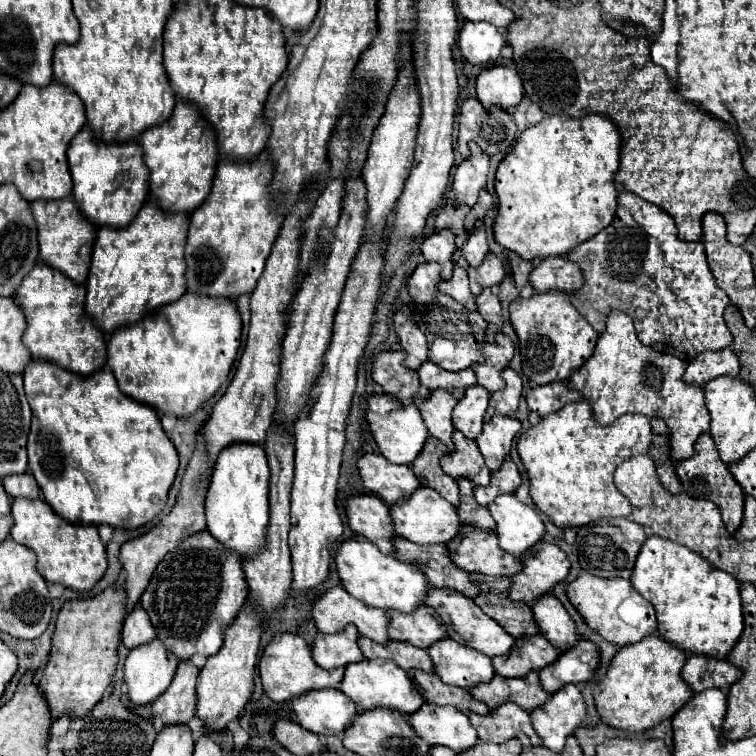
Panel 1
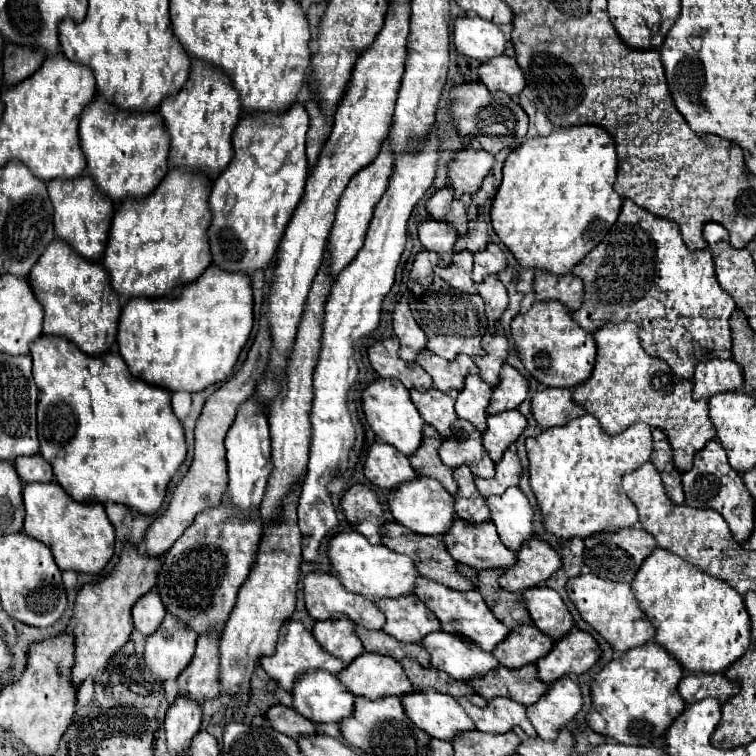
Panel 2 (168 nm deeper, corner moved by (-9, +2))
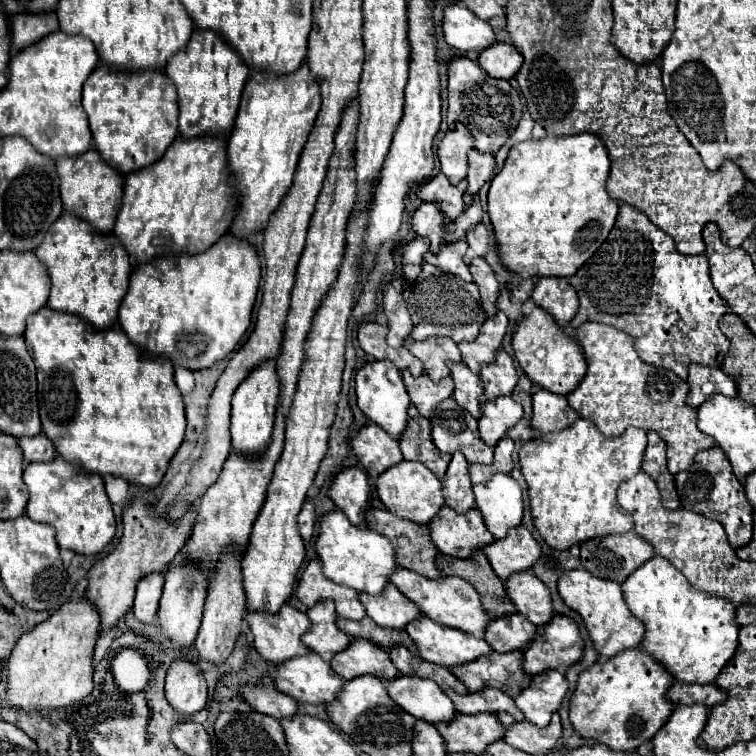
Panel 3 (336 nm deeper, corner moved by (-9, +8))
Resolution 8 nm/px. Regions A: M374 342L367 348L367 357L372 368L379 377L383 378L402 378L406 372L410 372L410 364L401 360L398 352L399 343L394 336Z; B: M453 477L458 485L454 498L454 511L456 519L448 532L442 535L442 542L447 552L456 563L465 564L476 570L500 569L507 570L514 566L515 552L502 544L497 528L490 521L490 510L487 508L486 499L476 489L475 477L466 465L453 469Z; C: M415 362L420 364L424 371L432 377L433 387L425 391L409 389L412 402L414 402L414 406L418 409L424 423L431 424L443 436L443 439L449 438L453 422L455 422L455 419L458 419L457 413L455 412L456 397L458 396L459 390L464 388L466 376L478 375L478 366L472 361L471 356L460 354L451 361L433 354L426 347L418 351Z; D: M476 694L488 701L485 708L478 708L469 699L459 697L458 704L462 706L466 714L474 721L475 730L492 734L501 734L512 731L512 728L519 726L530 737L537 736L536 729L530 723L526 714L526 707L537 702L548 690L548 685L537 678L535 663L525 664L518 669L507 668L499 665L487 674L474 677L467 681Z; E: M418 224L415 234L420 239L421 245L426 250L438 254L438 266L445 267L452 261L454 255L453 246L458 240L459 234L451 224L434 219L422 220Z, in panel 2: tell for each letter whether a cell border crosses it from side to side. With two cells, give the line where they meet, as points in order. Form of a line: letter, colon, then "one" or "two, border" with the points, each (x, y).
A: one
B: two, border (457, 517), (471, 522), (489, 521)
C: two, border (432, 387), (440, 391), (452, 388), (458, 391)
D: two, border (488, 701), (492, 697), (506, 696), (527, 706)
E: one

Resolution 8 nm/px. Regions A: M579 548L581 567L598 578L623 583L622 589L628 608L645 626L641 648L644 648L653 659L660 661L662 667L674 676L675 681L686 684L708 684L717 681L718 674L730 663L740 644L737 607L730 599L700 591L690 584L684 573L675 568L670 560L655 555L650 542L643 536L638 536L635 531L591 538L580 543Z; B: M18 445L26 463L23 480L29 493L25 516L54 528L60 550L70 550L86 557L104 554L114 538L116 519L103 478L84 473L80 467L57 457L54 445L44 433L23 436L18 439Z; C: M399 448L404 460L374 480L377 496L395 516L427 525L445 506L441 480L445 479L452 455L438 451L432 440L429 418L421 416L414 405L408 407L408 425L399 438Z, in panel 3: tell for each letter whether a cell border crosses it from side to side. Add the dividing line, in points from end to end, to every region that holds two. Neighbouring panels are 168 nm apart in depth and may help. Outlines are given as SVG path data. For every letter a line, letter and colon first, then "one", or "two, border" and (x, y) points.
A: two, border (655, 555), (642, 563), (623, 583)
B: two, border (57, 457), (54, 457), (49, 462), (31, 462), (26, 464)
C: two, border (404, 460), (420, 461), (440, 481)

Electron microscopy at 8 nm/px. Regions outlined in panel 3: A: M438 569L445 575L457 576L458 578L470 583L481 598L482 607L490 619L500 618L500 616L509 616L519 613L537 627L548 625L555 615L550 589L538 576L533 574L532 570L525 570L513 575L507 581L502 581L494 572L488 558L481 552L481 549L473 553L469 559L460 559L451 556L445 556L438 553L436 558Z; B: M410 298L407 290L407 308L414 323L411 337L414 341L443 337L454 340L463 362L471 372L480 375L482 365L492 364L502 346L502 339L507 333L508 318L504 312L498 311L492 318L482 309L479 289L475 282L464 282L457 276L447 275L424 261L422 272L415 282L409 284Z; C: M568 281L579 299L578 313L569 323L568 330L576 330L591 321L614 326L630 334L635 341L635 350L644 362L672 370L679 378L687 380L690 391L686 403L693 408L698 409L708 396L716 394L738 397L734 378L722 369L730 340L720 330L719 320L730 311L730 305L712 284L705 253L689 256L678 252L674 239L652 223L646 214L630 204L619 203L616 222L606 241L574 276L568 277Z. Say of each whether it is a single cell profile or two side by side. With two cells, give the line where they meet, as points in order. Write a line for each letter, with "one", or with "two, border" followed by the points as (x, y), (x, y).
A: two, border (505, 581), (506, 595), (515, 606), (517, 612)
B: two, border (487, 318), (480, 326), (474, 339), (469, 342), (456, 344)
C: two, border (721, 367), (693, 362), (687, 368), (687, 379)

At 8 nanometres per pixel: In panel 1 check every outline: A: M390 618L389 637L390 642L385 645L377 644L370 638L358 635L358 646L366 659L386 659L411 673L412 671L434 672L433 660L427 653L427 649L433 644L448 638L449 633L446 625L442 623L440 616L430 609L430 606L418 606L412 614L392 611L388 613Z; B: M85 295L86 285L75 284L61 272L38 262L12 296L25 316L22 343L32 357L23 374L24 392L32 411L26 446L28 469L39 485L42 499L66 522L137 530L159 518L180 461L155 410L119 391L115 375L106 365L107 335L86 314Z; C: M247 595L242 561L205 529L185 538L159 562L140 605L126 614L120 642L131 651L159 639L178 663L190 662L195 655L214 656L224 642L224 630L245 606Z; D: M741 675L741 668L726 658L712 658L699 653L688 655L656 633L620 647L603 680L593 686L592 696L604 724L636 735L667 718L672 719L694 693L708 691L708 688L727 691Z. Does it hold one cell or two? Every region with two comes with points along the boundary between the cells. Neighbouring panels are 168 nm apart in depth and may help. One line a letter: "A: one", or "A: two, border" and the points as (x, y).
A: two, border (390, 641), (404, 641), (426, 650)
B: two, border (32, 359), (41, 359), (80, 375), (88, 375), (105, 365)
C: two, border (140, 604), (148, 616), (156, 638)
D: two, border (688, 655), (680, 673), (694, 692)

